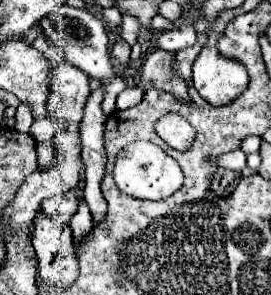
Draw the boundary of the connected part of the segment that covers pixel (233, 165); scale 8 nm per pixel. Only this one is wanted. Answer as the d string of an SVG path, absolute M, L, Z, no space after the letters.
M241 150L229 152L227 156L217 156L215 160L211 160L217 168L225 168L225 170L235 170L241 172L247 166L247 154L243 154Z

